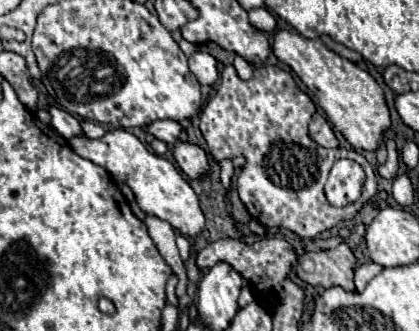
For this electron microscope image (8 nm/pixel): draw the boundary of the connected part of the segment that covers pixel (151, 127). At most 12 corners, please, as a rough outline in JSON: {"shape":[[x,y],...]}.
{"shape":[[174,120],[150,122],[144,126],[154,138],[174,144],[182,126]]}

